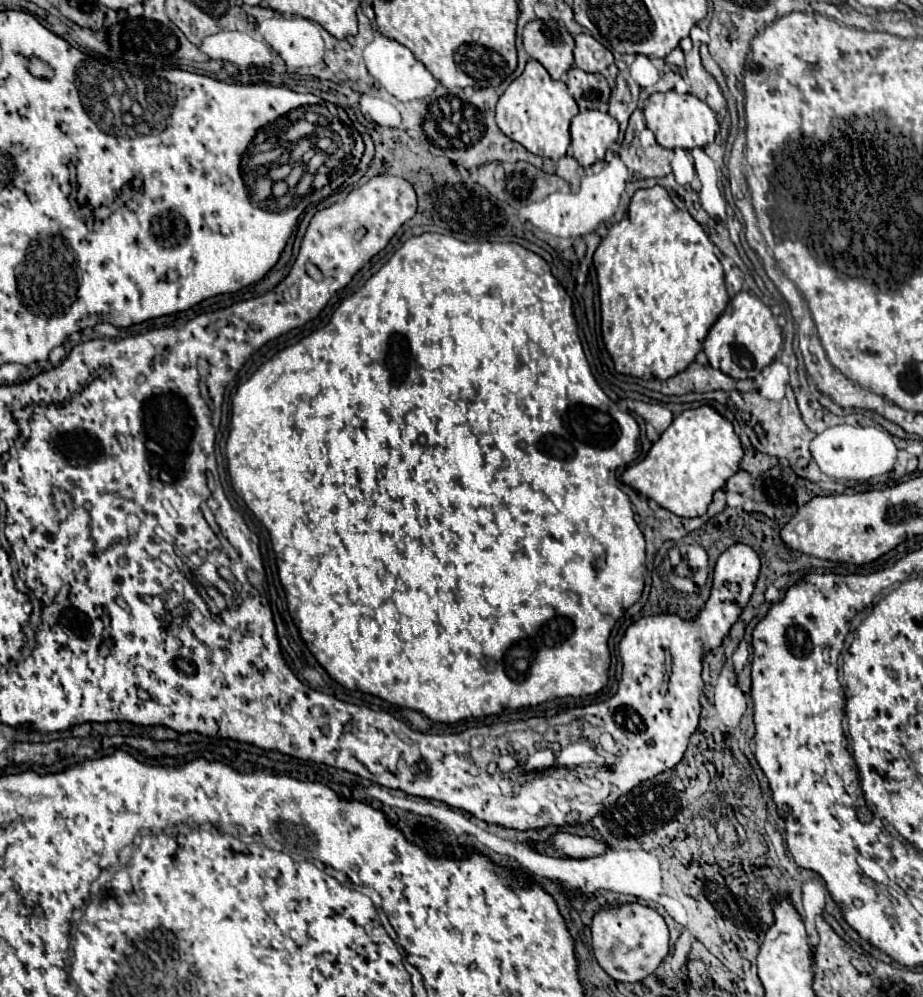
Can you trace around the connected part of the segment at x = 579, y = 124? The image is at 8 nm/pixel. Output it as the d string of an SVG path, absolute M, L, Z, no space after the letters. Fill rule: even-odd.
M598 109L578 113L570 125L572 155L582 167L604 159L606 149L618 139L618 121Z

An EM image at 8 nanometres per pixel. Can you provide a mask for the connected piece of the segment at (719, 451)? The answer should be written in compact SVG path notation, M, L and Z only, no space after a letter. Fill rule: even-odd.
M702 405L678 415L648 455L622 473L622 481L678 517L698 517L708 511L714 491L740 469L740 461L742 445L732 423L710 405Z

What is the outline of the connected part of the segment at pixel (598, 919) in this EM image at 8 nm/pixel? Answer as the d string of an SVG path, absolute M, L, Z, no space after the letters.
M640 903L606 907L592 921L592 947L598 965L616 981L642 981L668 955L668 927L664 919Z

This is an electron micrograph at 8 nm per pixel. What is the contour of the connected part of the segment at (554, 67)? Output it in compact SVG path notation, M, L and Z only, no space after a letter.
M530 21L522 39L526 53L540 61L552 79L560 79L574 65L574 39L560 21Z

